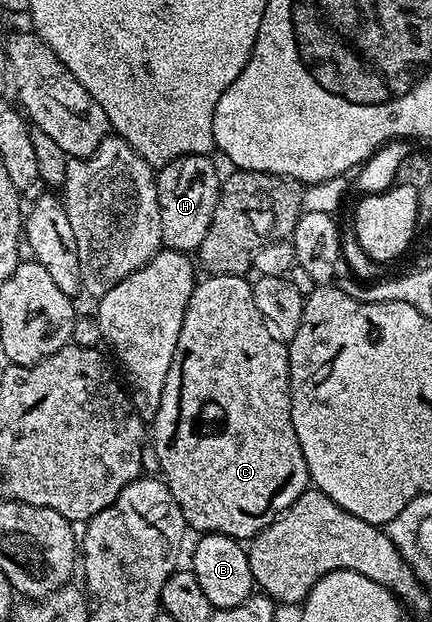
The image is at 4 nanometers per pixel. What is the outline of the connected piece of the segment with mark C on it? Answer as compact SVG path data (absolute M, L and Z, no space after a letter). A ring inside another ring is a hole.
M209 274L196 283L190 302L183 316L182 328L179 329L178 346L166 383L163 384L162 399L159 400L158 415L151 423L151 450L157 453L157 462L161 465L160 473L169 485L171 496L179 504L185 517L186 527L197 529L201 534L226 534L238 540L252 540L260 530L265 530L277 521L285 511L299 500L299 496L310 489L311 479L303 448L299 448L299 436L295 436L295 424L291 420L291 396L289 395L289 347L286 343L275 340L267 332L259 308L255 308L253 282L239 274Z

